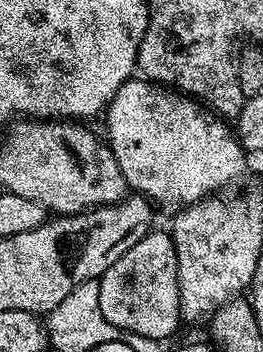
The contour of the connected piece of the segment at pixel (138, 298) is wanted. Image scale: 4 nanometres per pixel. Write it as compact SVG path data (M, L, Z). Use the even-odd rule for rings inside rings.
M147 231L141 238L131 243L128 251L98 280L98 309L104 318L111 321L119 333L131 332L134 336L168 336L178 321L178 296L173 283L166 281L166 252L162 248L171 247L171 233Z

